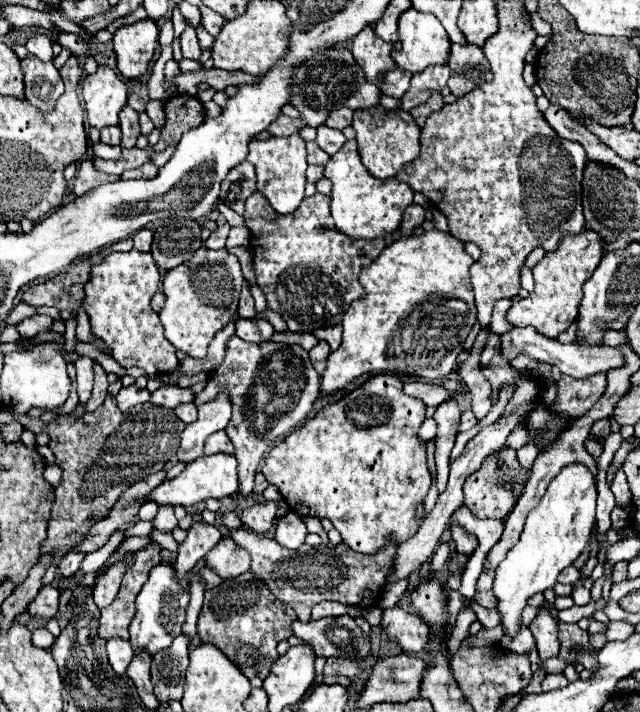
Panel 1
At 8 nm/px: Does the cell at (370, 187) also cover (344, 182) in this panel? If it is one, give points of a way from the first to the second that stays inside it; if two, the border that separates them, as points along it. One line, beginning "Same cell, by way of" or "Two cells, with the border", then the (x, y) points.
Same cell, by way of (361, 191)

